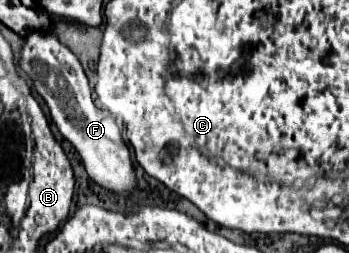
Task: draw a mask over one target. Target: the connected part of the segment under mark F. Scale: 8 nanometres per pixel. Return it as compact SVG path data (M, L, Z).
M30 32L22 42L18 68L50 108L50 116L62 136L72 142L82 156L90 178L112 192L128 194L136 186L136 176L128 146L124 144L122 129L110 112L94 106L88 78L70 48L64 46L52 32Z

